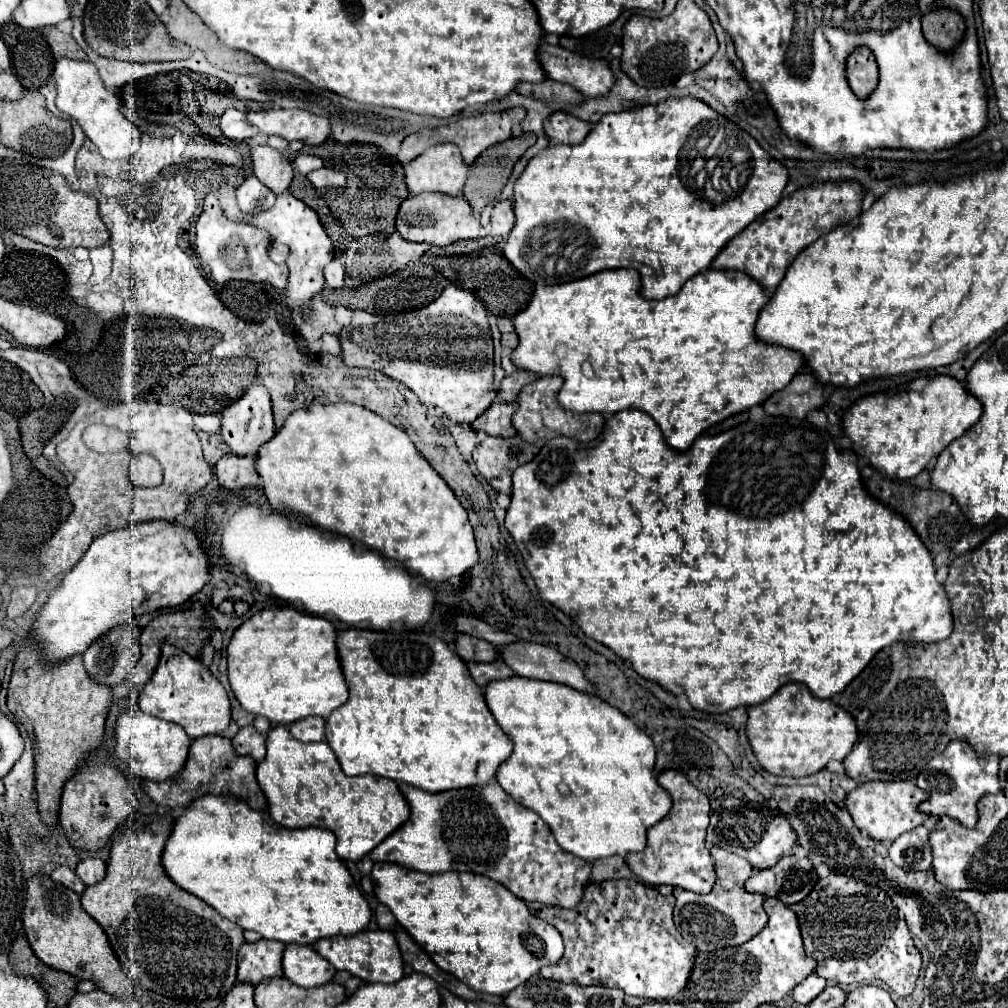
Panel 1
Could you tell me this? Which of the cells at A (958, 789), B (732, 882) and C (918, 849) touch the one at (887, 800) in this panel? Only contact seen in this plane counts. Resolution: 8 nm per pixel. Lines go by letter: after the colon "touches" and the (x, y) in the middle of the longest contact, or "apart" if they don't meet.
A: touches (922, 801)
B: apart
C: touches (907, 831)

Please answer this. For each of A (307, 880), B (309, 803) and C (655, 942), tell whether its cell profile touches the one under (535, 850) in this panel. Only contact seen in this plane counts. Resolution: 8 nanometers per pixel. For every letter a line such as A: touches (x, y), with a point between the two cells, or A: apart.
A: apart
B: touches (401, 824)
C: touches (576, 905)

